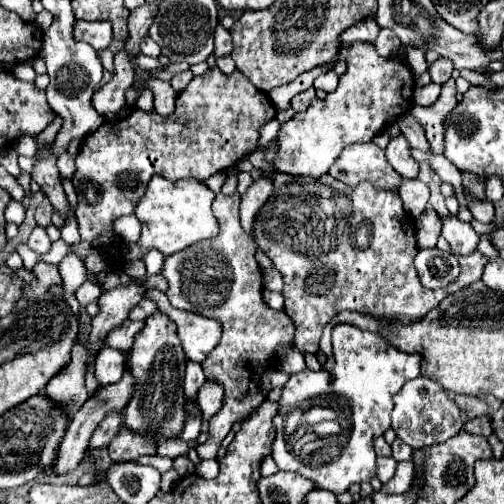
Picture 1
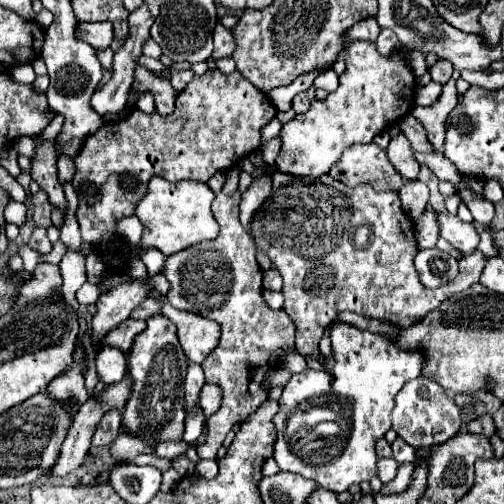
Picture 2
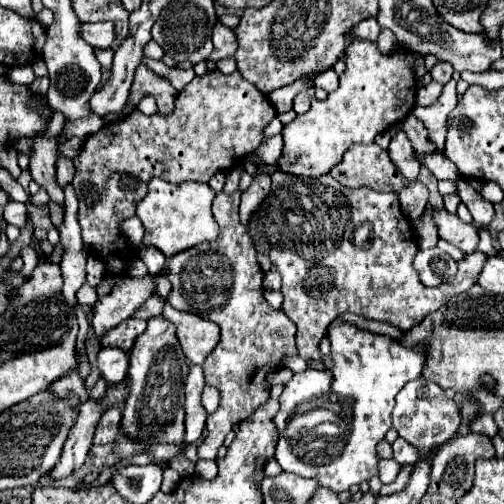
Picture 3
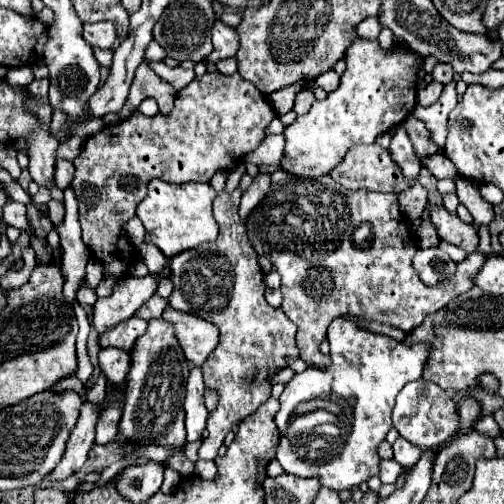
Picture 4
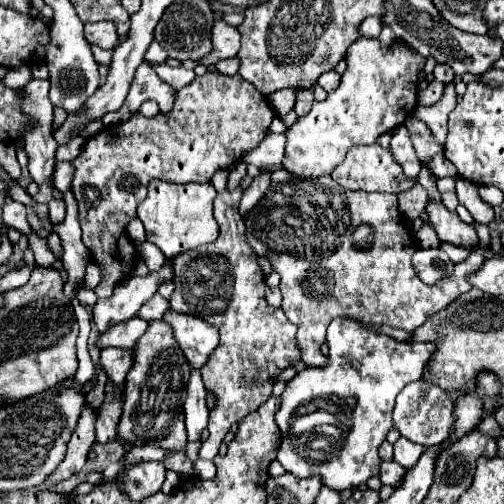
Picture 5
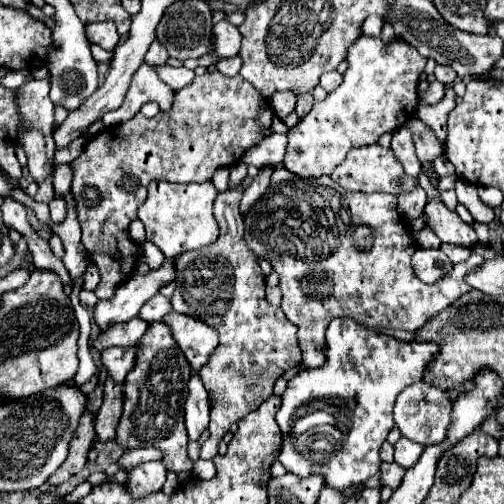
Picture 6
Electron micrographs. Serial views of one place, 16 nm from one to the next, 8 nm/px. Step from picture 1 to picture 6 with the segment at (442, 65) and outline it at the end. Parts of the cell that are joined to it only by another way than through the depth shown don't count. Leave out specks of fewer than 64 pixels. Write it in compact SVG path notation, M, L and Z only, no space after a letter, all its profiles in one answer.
M438 64L436 66L436 70L434 70L434 76L436 76L436 80L438 82L442 82L442 84L452 84L454 80L456 80L456 72L452 72L452 68L448 68L448 66L442 66L442 64Z

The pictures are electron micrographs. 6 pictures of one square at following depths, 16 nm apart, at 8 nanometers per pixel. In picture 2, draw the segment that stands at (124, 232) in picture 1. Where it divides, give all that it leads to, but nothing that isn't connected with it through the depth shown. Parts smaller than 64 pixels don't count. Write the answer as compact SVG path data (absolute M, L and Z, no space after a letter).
M130 216L128 220L126 218L120 218L116 224L118 234L125 238L130 244L134 244L136 240L140 240L140 232L142 232L142 224L140 220L136 220L136 216Z

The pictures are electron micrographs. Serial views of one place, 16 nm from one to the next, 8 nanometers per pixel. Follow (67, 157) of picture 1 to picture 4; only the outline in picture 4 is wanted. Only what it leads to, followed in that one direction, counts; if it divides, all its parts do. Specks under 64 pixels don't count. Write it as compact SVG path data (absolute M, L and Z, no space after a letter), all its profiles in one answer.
M58 160L56 162L56 186L64 190L66 186L70 186L72 176L74 176L74 164L70 160Z

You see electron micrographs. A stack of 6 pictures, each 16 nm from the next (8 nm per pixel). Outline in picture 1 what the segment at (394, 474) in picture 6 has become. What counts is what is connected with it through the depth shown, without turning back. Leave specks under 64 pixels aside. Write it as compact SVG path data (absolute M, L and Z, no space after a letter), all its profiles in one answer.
M380 456L380 458L376 460L376 476L380 478L382 484L386 484L388 480L392 480L394 472L396 472L396 460L392 460L390 456L388 456L388 458L382 458L382 456Z

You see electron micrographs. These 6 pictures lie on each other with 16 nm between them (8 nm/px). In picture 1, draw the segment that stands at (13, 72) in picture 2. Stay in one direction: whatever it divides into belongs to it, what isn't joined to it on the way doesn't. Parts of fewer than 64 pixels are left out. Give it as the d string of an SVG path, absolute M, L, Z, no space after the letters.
M24 64L24 65L16 65L12 69L12 74L18 78L18 80L24 80L28 82L32 82L36 78L36 73L29 64Z

